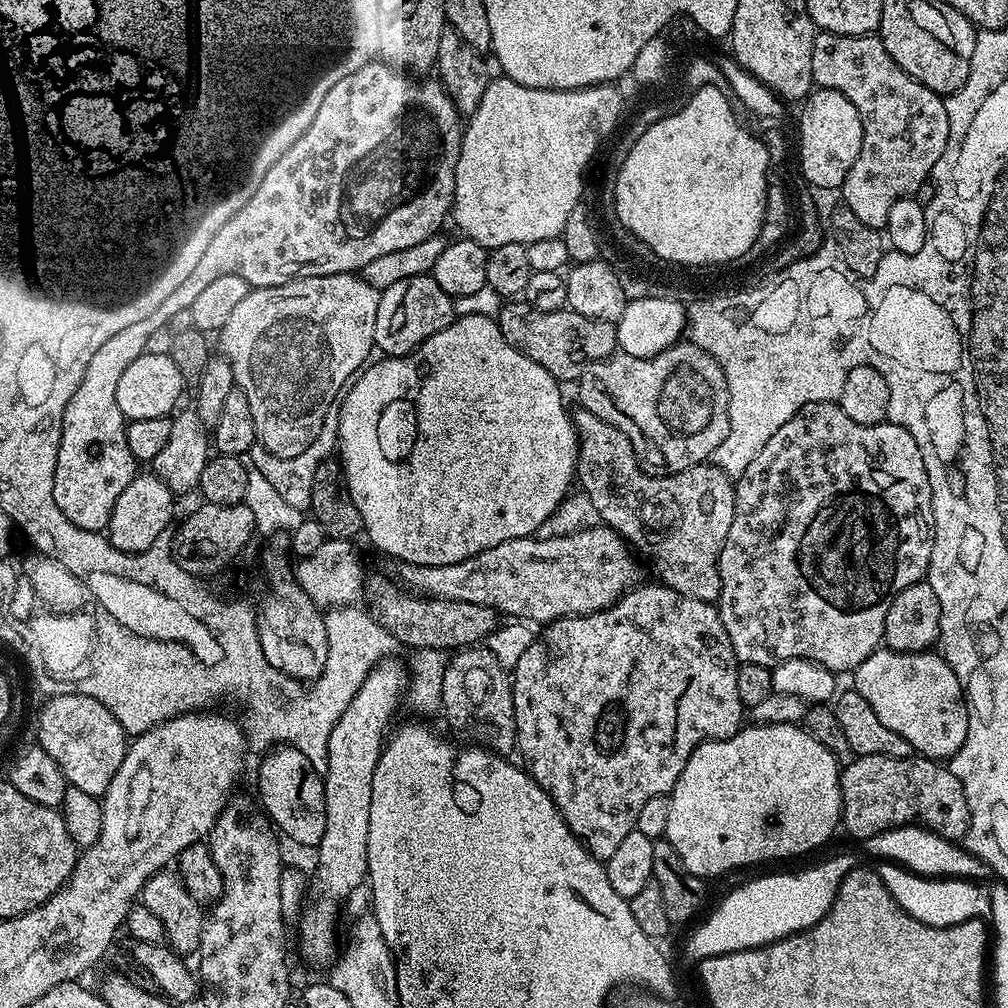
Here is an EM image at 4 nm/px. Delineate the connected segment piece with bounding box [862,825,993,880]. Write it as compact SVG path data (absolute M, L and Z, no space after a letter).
M920 825L888 828L863 841L862 848L865 848L872 856L878 856L877 858L885 861L893 861L907 870L925 877L984 880L982 878L993 875L992 868L988 864L982 862L959 843L943 839L940 835L921 828Z

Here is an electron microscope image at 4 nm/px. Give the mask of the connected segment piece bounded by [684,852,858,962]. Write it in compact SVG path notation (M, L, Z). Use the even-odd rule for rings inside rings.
M844 852L841 856L832 856L825 864L816 864L813 868L804 868L801 872L776 872L773 876L760 876L757 880L748 880L737 886L733 892L728 892L716 904L716 909L697 926L688 940L684 952L693 962L699 962L727 952L737 952L747 948L762 948L772 944L795 932L804 932L812 928L828 913L834 898L838 894L838 886L842 886L842 878L850 874L852 868L857 867L850 853Z

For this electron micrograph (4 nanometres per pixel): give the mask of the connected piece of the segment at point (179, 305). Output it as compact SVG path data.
M382 62L368 63L346 74L346 78L334 82L330 94L322 98L322 106L318 106L318 114L314 114L311 126L302 133L298 142L294 142L294 146L290 146L290 150L286 150L282 158L278 158L278 162L274 162L274 166L270 166L270 170L266 170L266 178L262 178L258 190L254 190L246 206L242 206L242 210L232 215L230 222L226 222L212 235L190 274L186 274L186 278L182 278L182 282L174 286L174 290L170 290L170 294L166 294L166 298L162 298L162 302L158 302L158 306L154 306L146 318L141 318L139 322L133 322L131 326L118 330L118 334L106 338L106 342L94 350L94 358L86 362L82 382L78 382L78 390L74 390L64 417L60 419L62 434L58 446L58 462L54 466L54 502L58 510L62 510L62 514L74 522L74 526L87 532L103 533L110 522L114 502L118 502L118 494L122 494L122 490L126 490L126 486L130 486L132 479L138 475L138 461L134 454L130 454L130 446L126 446L126 421L122 410L118 410L118 381L126 371L126 366L130 366L134 358L144 355L149 335L159 328L167 328L170 318L174 318L178 310L191 308L194 298L198 298L203 287L214 282L214 278L222 278L226 274L238 274L238 278L248 283L249 289L282 286L298 278L329 276L339 272L356 274L364 269L366 262L374 262L374 258L381 254L406 250L406 246L426 242L426 238L441 231L444 219L449 219L456 181L454 154L446 156L440 166L440 176L436 176L432 188L424 192L420 200L394 210L390 204L386 206L386 202L394 198L390 194L394 184L390 182L390 176L394 176L394 156L384 156L384 146L388 146L384 144L384 138L394 136L394 142L398 142L396 118L404 118L412 106L422 108L430 118L438 122L438 126L444 126L446 118L450 118L452 126L454 118L462 118L461 113L457 112L439 79L413 78L397 70L391 63L380 63Z

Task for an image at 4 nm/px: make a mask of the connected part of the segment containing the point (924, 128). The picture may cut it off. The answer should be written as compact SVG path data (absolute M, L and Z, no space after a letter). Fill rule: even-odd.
M817 31L810 66L813 85L846 94L846 98L854 102L858 118L862 118L862 150L858 150L858 158L854 158L854 166L850 166L850 174L846 174L844 179L843 207L866 222L866 226L883 229L890 218L890 206L899 200L915 197L916 191L924 183L929 183L938 158L942 158L942 150L946 150L950 122L946 118L945 97L910 78L910 74L890 58L886 46L876 34L839 36L833 32Z

